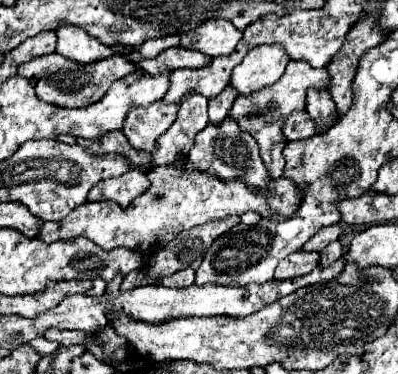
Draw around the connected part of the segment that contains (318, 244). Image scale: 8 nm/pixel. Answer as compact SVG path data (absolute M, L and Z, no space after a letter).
M332 225L332 227L326 227L326 229L320 229L304 247L302 251L316 251L320 253L326 245L330 245L332 241L336 241L342 233L342 227L340 225Z

